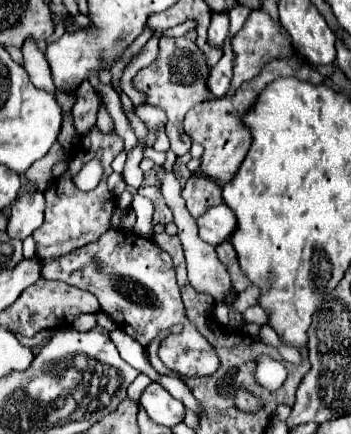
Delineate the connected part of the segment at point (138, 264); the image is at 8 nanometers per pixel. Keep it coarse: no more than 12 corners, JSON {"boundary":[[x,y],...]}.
{"boundary":[[108,230],[42,278],[94,294],[148,338],[184,316],[168,252]]}

